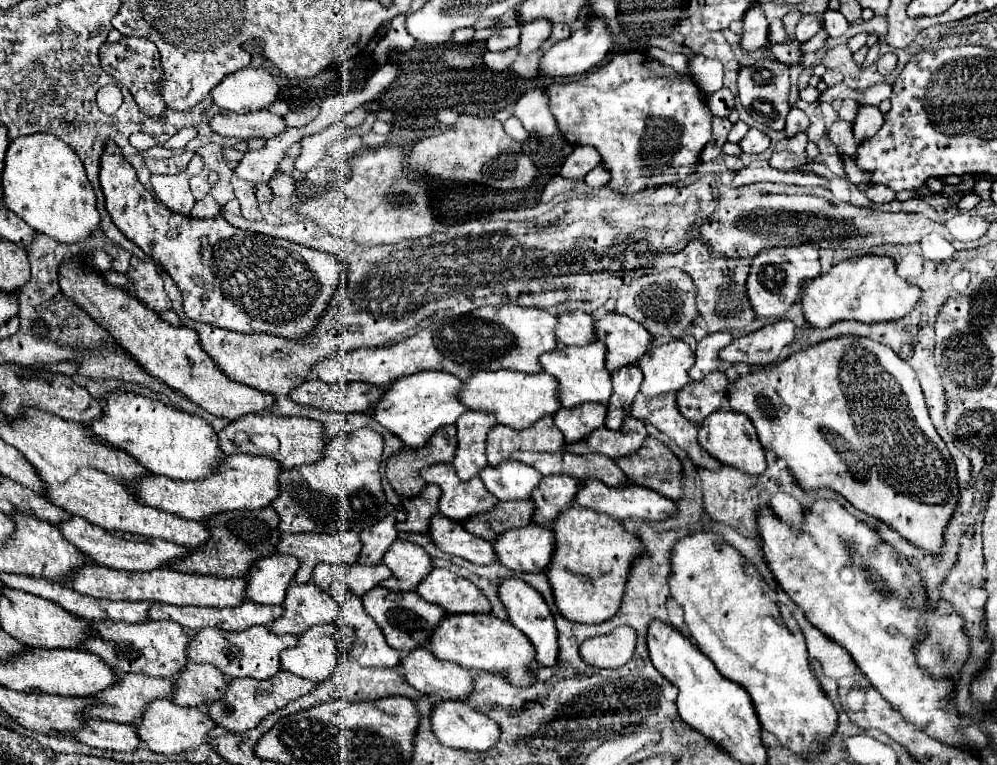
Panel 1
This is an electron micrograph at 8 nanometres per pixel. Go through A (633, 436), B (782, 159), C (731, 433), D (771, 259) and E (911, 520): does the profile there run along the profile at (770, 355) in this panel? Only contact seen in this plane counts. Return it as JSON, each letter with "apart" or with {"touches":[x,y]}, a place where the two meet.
{"A":"apart","B":"apart","C":"apart","D":{"touches":[773,319]},"E":{"touches":[772,362]}}

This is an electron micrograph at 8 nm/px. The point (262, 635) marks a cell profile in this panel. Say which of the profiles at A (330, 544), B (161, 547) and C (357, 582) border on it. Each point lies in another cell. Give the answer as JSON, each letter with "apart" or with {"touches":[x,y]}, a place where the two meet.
{"A":"apart","B":"apart","C":"apart"}

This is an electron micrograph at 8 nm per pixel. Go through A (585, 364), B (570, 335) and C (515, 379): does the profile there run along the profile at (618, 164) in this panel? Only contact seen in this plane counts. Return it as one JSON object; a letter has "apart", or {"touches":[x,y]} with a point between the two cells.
{"A":"apart","B":"apart","C":"apart"}

